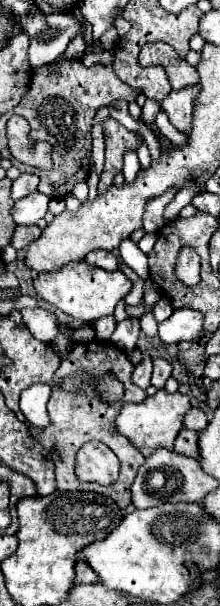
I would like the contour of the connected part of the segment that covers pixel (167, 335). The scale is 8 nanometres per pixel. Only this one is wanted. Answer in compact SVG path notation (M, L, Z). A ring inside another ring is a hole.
M190 308L174 310L168 320L160 322L158 336L164 344L178 344L182 340L192 342L202 332L202 318L204 316L200 316L200 312Z

